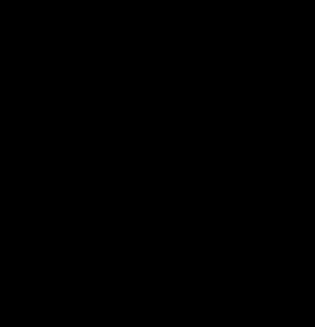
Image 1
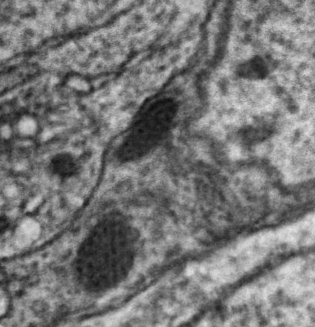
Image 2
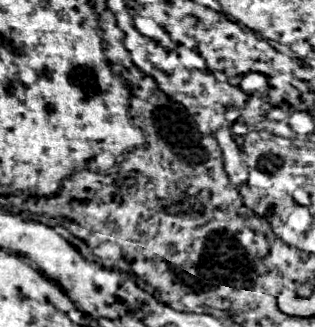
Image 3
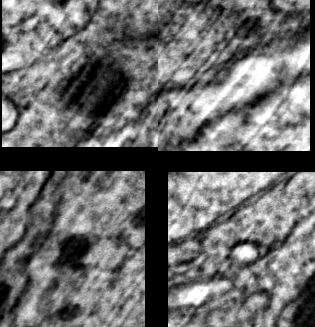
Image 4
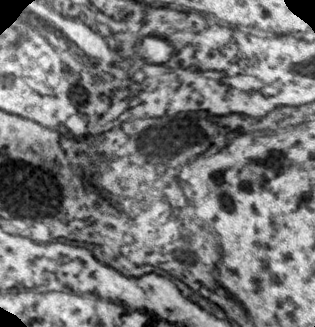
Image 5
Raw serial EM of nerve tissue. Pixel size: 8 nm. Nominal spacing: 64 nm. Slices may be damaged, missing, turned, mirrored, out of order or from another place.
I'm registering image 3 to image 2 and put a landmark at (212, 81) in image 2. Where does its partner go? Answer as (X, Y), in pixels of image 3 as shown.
(115, 91)

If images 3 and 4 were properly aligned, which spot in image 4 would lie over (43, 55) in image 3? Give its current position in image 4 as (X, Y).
(121, 224)

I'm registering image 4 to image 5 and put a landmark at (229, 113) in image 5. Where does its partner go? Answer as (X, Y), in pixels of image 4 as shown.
(2, 253)

